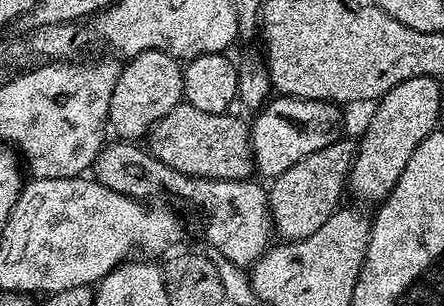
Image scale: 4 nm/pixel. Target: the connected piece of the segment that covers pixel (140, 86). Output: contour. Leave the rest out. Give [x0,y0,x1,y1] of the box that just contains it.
[108,51,183,142]

